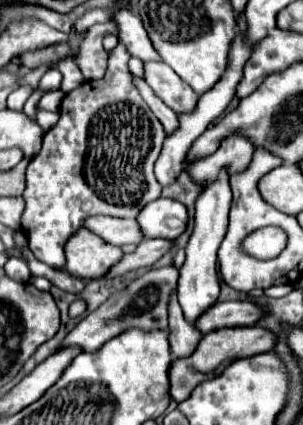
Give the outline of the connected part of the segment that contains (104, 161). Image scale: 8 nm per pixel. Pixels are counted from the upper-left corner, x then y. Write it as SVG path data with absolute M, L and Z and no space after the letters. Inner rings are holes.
M118 43L118 47L110 53L108 71L100 81L86 81L78 89L64 95L60 105L60 121L46 131L42 151L28 163L22 229L36 259L54 269L64 269L64 245L78 229L84 227L84 219L92 215L134 219L150 201L160 197L162 187L158 187L154 177L154 163L162 151L166 133L162 123L142 99L138 87L132 83L128 59L130 53L122 43Z

